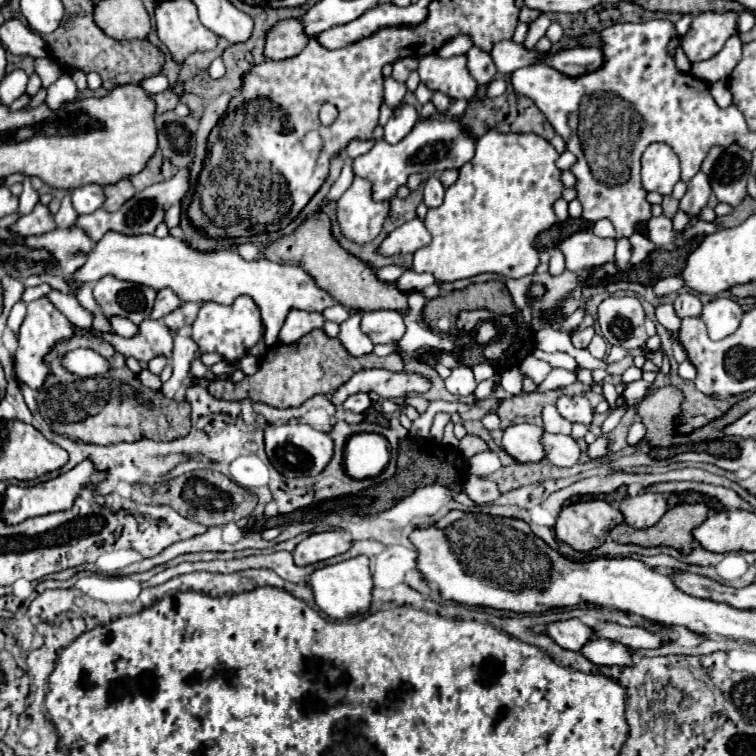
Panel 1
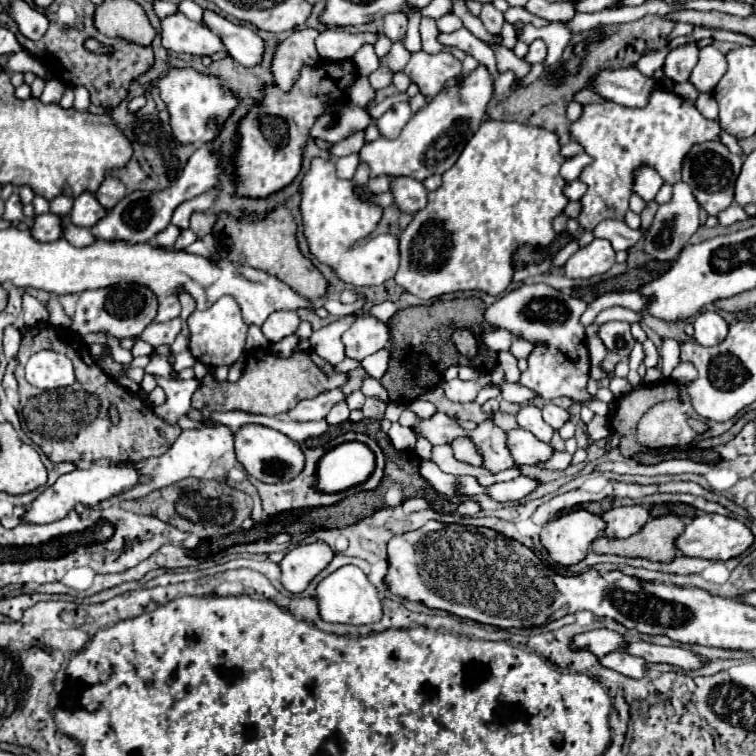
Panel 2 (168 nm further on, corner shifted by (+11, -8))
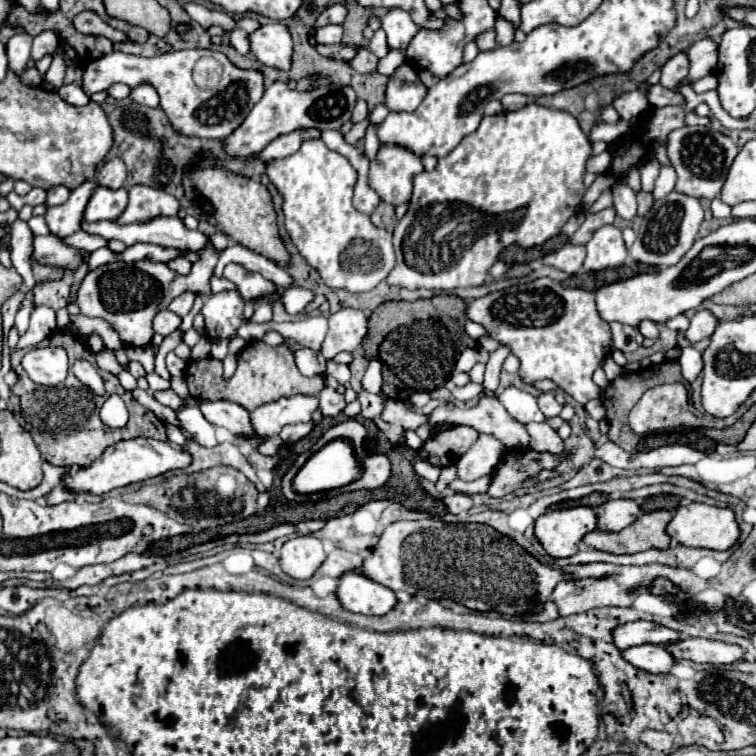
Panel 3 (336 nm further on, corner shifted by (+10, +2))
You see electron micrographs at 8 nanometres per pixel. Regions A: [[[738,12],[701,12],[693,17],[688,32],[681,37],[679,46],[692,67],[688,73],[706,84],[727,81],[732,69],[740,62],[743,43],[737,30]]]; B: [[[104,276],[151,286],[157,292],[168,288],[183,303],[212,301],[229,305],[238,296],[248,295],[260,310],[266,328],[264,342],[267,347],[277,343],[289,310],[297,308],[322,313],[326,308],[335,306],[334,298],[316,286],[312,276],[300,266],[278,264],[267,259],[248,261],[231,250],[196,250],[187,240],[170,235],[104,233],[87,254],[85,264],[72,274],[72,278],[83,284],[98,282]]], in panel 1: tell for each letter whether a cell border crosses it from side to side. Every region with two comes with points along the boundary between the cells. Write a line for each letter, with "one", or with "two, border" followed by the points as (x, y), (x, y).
A: two, border (738, 35), (733, 34), (710, 58), (702, 59), (692, 64)
B: one

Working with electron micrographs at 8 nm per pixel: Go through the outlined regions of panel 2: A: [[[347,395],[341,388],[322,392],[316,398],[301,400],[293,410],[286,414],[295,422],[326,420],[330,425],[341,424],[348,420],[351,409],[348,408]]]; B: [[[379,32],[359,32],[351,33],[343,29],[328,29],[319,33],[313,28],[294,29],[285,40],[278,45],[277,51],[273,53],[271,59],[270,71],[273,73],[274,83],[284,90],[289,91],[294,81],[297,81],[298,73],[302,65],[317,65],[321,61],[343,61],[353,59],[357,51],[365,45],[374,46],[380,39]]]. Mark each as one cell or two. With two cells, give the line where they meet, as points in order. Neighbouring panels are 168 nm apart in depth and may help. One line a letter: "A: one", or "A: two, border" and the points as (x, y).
A: two, border (345, 401), (337, 403), (323, 418)
B: two, border (319, 33), (314, 40), (314, 46), (316, 53), (322, 60)

